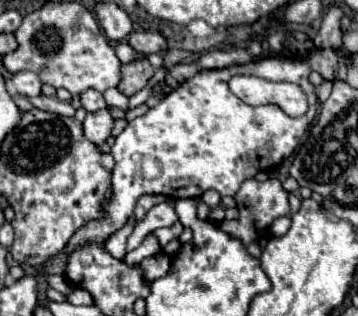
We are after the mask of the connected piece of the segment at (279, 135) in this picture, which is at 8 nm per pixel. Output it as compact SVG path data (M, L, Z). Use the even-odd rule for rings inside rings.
M316 48L306 56L266 56L250 64L232 64L226 68L204 68L196 76L182 82L166 94L158 106L150 108L144 116L128 122L124 132L116 136L112 146L112 202L104 202L108 218L90 222L80 228L66 250L44 264L46 274L62 274L66 256L74 246L88 242L104 242L110 234L122 228L134 212L134 204L142 194L164 194L176 198L200 198L206 190L216 190L224 196L234 196L240 184L254 178L258 172L272 172L280 166L300 144L302 134L308 130L316 116L318 98L314 86L308 82L310 72L334 80L338 72L338 50ZM232 76L258 76L270 82L294 82L308 96L308 112L300 118L288 116L274 104L250 106L234 96L228 88Z

